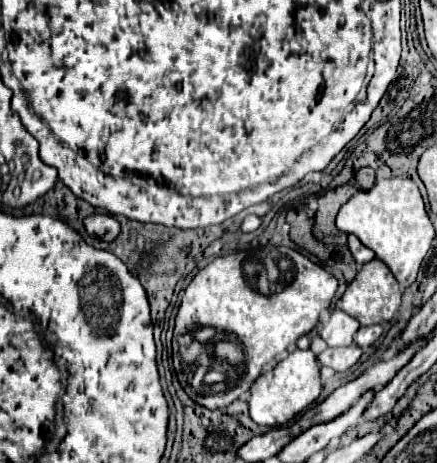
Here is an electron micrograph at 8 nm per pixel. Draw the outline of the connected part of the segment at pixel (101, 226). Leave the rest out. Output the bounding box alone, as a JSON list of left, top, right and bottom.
[83,213,121,241]

